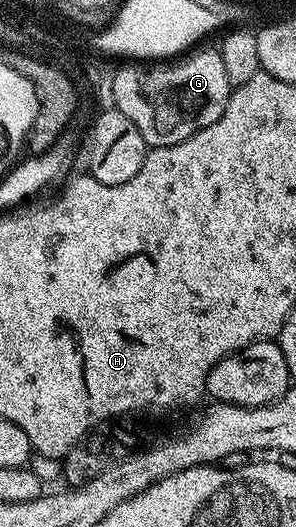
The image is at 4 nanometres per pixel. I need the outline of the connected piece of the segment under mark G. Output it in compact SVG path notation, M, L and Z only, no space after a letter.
M217 49L198 51L178 61L123 67L112 77L111 99L115 102L112 103L114 110L125 113L125 117L129 117L129 121L133 121L137 129L141 129L141 137L147 142L148 148L177 145L177 141L185 141L185 137L193 137L193 133L213 125L219 120L221 113L225 113L225 105L233 90L229 73L225 73L225 61L221 61L221 53Z

